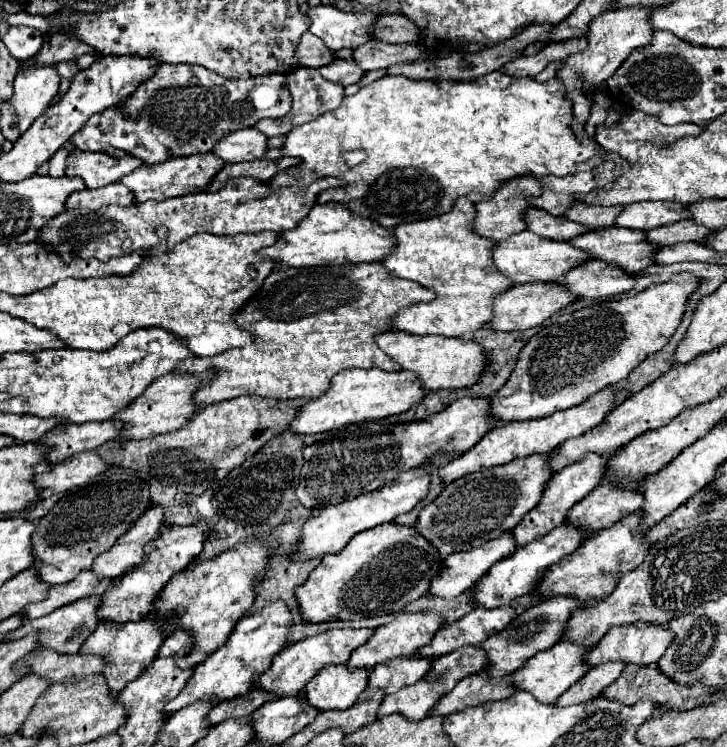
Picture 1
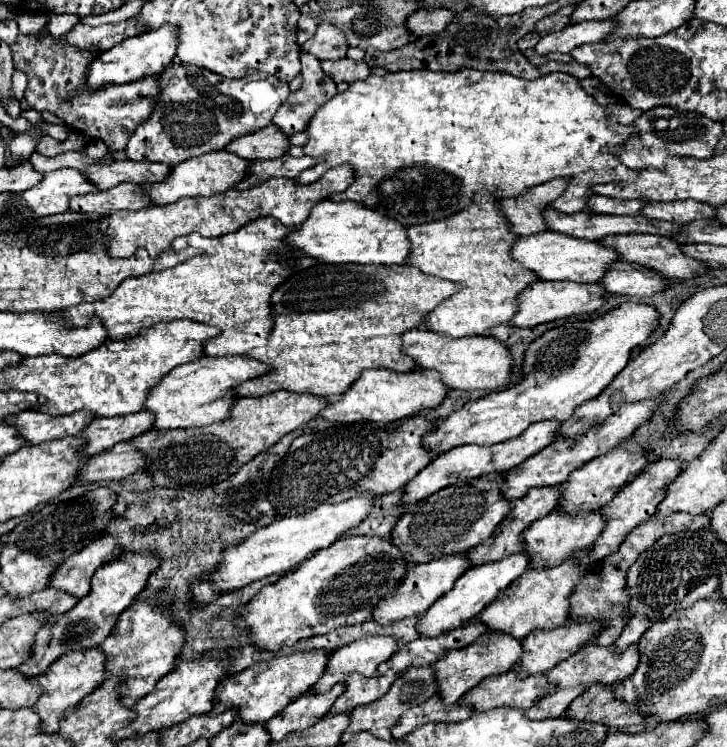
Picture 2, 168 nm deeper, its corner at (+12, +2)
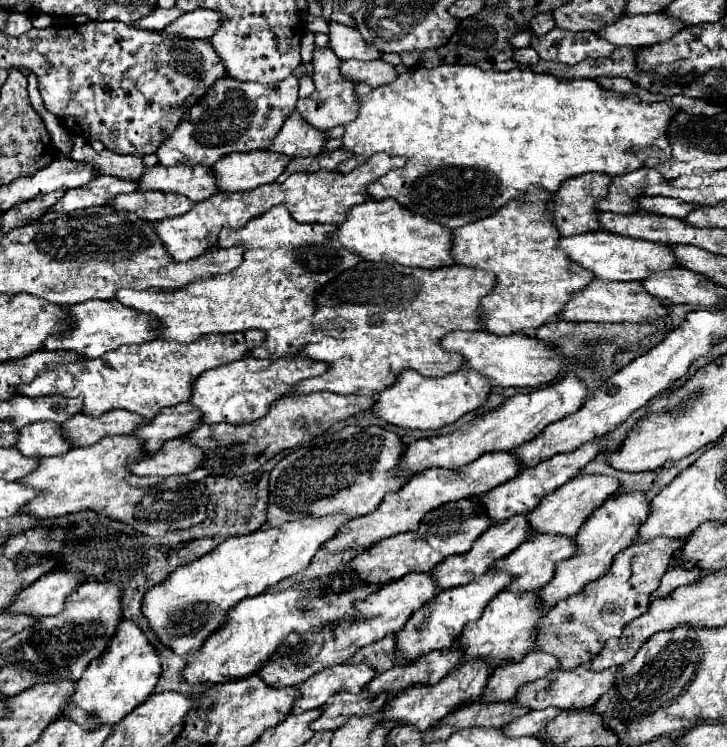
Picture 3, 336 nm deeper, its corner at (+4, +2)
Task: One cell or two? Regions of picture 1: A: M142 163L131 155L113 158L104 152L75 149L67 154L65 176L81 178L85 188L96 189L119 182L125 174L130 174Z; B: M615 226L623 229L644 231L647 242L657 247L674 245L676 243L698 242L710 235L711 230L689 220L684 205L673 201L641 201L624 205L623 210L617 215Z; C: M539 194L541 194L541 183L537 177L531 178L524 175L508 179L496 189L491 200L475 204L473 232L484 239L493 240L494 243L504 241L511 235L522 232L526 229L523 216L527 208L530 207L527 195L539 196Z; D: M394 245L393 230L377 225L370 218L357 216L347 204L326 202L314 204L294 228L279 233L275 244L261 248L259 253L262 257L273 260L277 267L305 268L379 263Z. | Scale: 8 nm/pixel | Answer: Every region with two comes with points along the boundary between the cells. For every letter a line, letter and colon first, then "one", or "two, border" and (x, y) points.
A: one
B: two, border (688, 219), (683, 218), (644, 231)
C: one
D: one

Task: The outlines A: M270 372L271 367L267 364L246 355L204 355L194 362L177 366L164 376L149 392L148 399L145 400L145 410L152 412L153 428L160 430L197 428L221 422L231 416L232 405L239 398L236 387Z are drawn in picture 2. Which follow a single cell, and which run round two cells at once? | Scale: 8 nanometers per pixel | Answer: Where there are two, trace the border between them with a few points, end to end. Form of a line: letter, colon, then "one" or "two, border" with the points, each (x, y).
A: one

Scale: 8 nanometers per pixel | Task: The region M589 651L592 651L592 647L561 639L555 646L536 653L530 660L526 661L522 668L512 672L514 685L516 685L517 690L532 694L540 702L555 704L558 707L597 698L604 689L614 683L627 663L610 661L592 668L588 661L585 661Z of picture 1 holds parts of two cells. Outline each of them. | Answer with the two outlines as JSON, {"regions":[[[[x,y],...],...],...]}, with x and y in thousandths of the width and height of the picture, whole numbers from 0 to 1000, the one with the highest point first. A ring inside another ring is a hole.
{"regions":[[[[772,855],[763,865],[737,874],[724,885],[718,894],[704,900],[707,917],[711,924],[732,929],[746,941],[763,942],[774,926],[779,926],[787,916],[795,913],[812,897],[809,885],[805,885],[810,871],[814,871],[814,866]]],[[[839,885],[818,892],[818,894],[812,893],[802,908],[798,908],[779,926],[774,926],[763,944],[768,946],[783,945],[821,934],[831,922],[845,914],[860,892],[862,888],[858,885]]]]}

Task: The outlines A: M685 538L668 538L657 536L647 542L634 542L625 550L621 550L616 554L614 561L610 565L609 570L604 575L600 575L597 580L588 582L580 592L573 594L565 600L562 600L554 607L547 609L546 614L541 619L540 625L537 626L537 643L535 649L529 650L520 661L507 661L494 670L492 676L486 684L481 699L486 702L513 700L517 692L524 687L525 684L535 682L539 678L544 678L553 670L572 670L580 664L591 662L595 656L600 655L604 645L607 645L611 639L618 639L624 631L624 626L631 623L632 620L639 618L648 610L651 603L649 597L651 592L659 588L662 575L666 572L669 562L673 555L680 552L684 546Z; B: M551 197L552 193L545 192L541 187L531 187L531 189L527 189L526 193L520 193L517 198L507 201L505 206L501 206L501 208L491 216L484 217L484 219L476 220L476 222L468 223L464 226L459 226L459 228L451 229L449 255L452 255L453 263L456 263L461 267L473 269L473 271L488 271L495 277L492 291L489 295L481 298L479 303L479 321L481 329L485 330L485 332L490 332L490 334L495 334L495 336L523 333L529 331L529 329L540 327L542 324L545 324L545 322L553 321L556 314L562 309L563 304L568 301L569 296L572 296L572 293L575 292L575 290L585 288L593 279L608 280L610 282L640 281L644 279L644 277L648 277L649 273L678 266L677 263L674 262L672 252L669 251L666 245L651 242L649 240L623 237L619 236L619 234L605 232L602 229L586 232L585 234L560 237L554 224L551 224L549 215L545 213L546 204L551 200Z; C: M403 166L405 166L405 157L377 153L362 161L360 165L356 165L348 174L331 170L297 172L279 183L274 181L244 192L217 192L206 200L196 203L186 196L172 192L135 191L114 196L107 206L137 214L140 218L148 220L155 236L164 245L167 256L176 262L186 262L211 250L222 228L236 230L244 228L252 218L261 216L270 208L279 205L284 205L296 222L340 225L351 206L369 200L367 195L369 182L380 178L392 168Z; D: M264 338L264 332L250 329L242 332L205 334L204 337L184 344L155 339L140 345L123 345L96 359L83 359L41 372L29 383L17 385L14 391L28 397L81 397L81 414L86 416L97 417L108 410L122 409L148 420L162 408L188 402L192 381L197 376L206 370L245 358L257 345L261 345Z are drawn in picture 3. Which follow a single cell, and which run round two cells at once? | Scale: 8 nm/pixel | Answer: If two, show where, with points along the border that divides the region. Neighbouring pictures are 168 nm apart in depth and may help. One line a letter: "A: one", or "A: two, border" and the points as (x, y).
A: two, border (535, 649), (550, 652), (559, 661), (561, 668)
B: two, border (561, 237), (556, 242), (556, 248), (571, 262), (586, 270), (593, 278)
C: two, border (195, 203), (185, 212), (151, 223)
D: one

